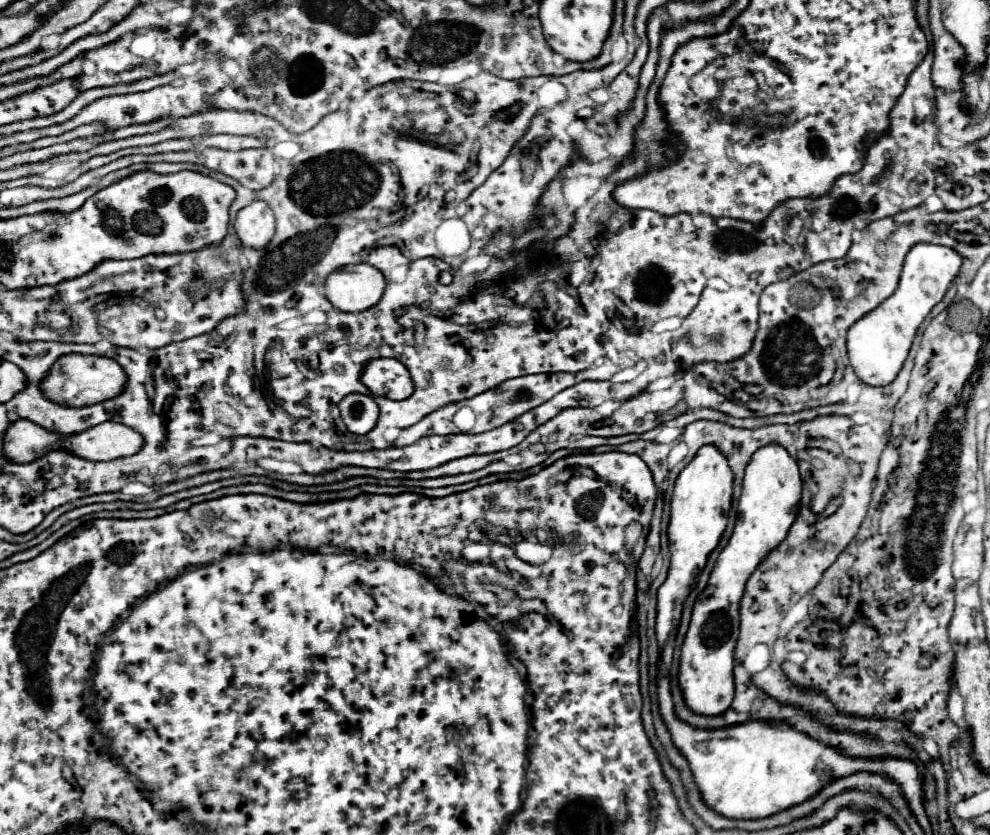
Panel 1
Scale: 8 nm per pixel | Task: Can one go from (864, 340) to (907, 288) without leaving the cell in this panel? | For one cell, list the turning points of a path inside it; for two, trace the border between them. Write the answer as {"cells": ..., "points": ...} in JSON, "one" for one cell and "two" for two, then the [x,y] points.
{"cells":"one","points":[[887,314]]}

